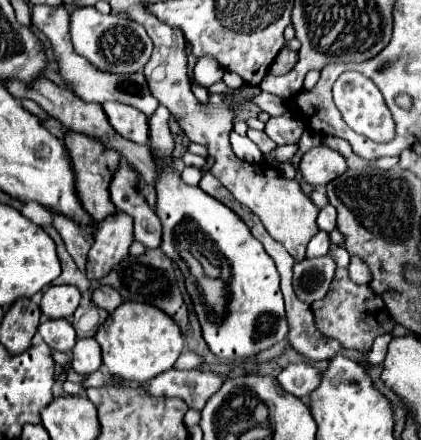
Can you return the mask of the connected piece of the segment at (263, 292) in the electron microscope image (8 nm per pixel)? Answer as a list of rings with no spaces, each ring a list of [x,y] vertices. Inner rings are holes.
[[[157,107],[157,111],[149,117],[149,147],[159,169],[155,181],[155,191],[157,191],[155,213],[159,215],[163,225],[163,239],[159,249],[181,269],[185,277],[187,293],[191,295],[203,331],[203,339],[211,349],[211,353],[223,359],[245,359],[245,357],[259,355],[261,351],[271,349],[275,343],[283,341],[289,333],[283,295],[279,289],[277,267],[273,259],[265,253],[263,245],[251,235],[249,227],[239,219],[237,213],[233,213],[221,201],[207,195],[201,187],[191,187],[181,181],[181,175],[171,165],[175,141],[167,123],[169,115],[171,113],[167,111],[167,107]],[[193,247],[217,247],[217,251],[225,255],[227,261],[231,263],[233,273],[229,281],[227,315],[219,323],[207,321],[207,307],[201,301],[199,287],[195,285],[195,277],[189,273],[187,263],[179,255],[179,251],[189,251]]]

